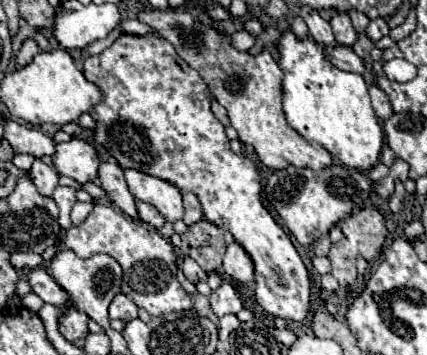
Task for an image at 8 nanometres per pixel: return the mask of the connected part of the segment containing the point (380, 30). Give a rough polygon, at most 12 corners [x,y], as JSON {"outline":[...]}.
{"outline":[[378,17],[372,19],[364,33],[372,41],[388,35],[386,21]]}

